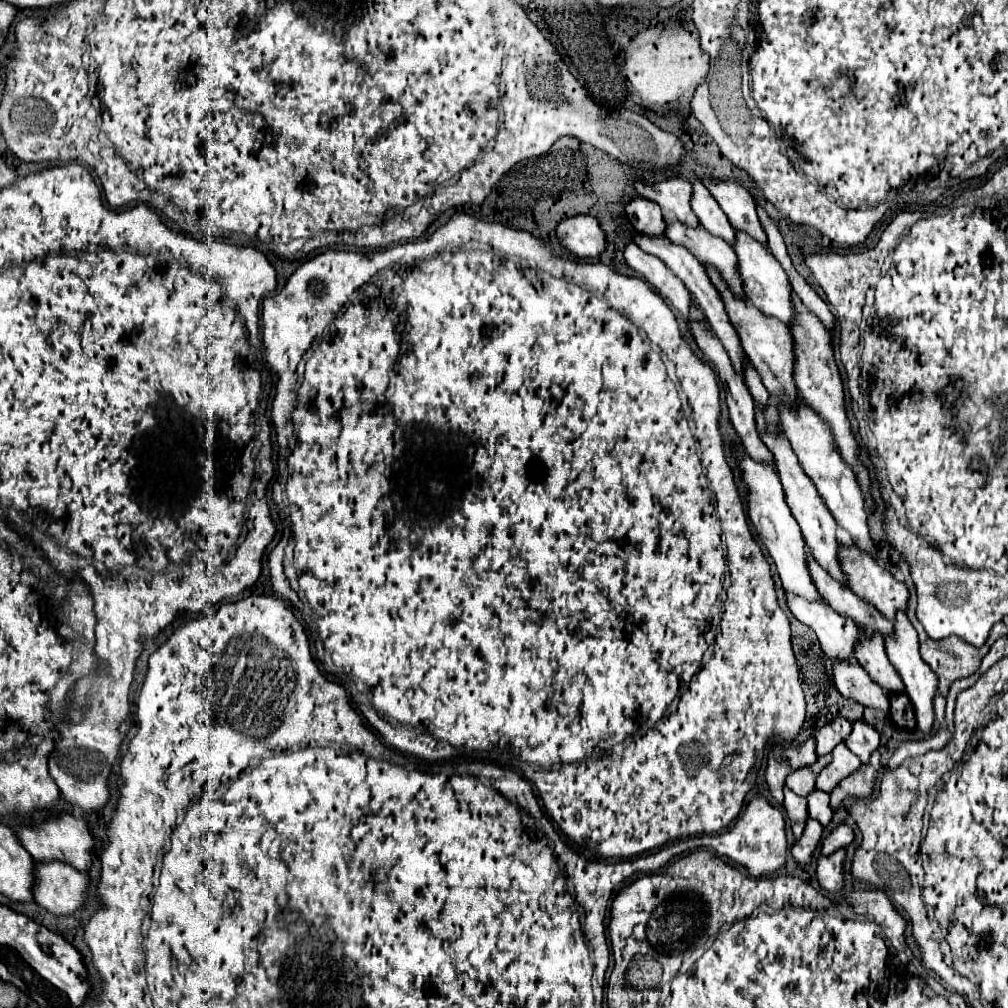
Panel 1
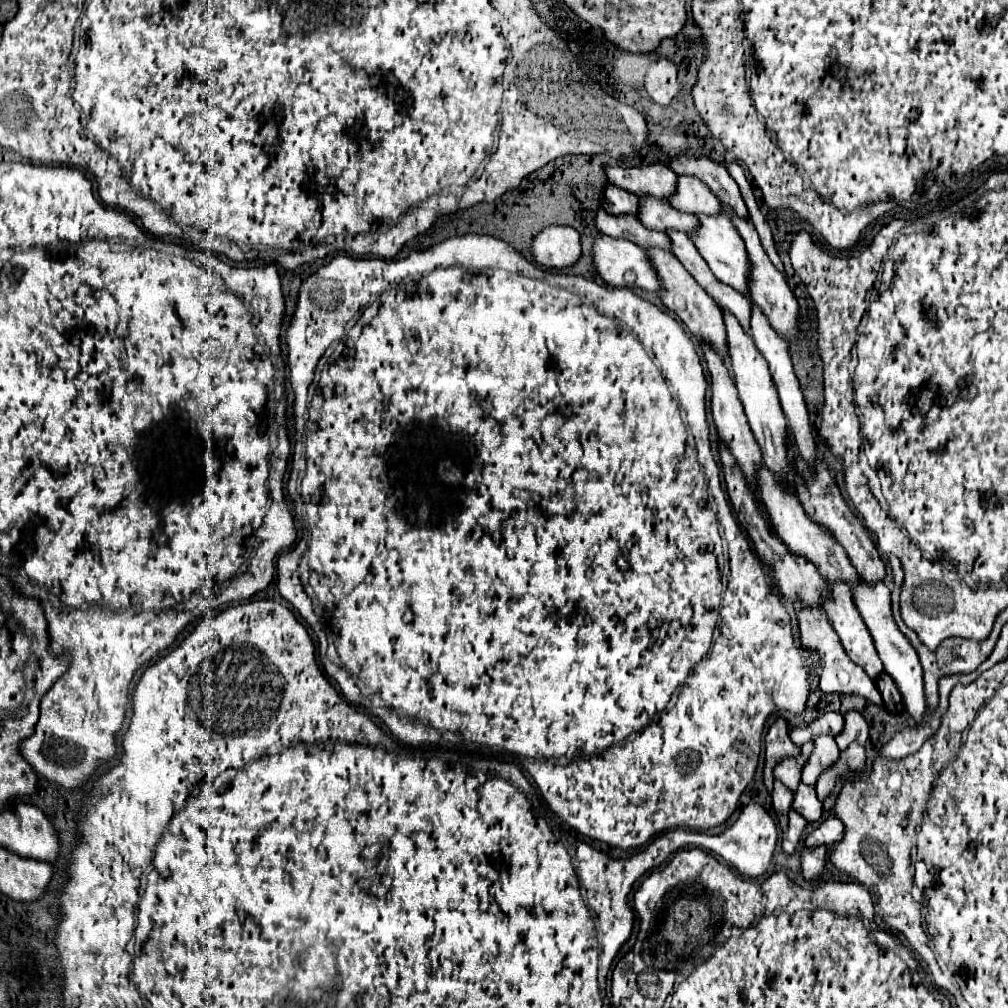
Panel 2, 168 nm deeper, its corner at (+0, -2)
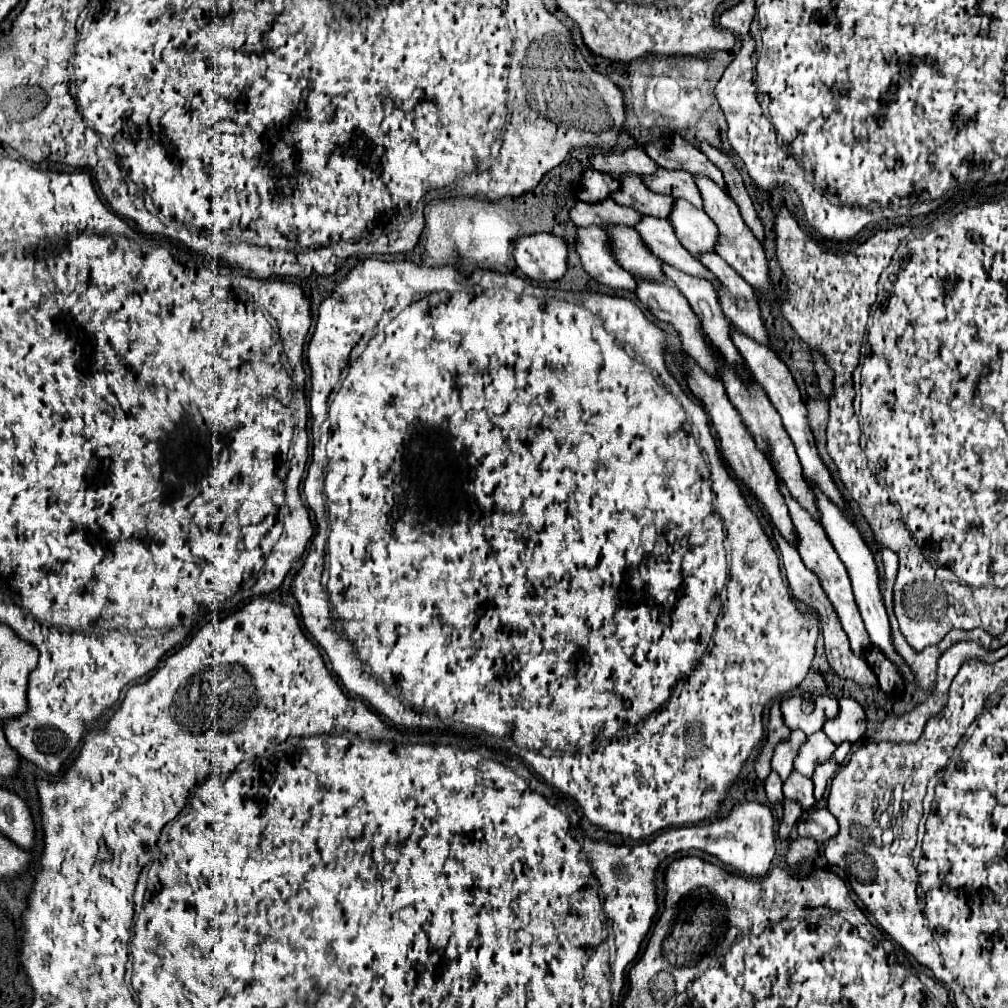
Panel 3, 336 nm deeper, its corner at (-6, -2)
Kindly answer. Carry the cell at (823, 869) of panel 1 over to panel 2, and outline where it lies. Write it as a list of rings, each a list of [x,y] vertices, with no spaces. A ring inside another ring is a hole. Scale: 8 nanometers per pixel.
[[[818,846],[814,850],[806,848],[802,852],[802,874],[808,882],[814,882],[822,876],[824,868],[826,868],[826,862],[828,862],[828,850],[826,846]]]

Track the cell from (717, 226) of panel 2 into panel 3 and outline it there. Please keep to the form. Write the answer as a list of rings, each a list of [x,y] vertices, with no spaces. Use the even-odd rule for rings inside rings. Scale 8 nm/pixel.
[[[674,198],[668,222],[674,228],[678,242],[692,256],[696,256],[696,252],[712,252],[712,244],[716,242],[716,226],[708,220],[706,212],[694,208],[682,198]]]

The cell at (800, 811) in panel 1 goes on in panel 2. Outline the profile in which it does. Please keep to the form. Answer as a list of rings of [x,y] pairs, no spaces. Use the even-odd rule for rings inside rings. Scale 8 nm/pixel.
[[[776,780],[774,792],[772,792],[772,804],[774,804],[774,810],[778,814],[782,830],[788,830],[788,812],[792,810],[792,800],[794,800],[794,794],[782,782]]]

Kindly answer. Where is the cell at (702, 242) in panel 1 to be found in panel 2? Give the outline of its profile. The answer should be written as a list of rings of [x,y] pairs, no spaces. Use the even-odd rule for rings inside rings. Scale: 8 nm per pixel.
[[[642,196],[640,200],[642,200],[642,216],[638,216],[638,218],[650,230],[658,230],[658,232],[682,230],[682,232],[692,234],[700,226],[698,216],[678,212],[664,200],[648,198],[648,196]]]

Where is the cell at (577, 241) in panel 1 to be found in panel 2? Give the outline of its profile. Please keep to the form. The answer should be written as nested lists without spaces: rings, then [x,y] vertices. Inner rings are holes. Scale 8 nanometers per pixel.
[[[548,226],[534,238],[532,252],[544,268],[574,266],[582,256],[580,232],[572,226]]]

